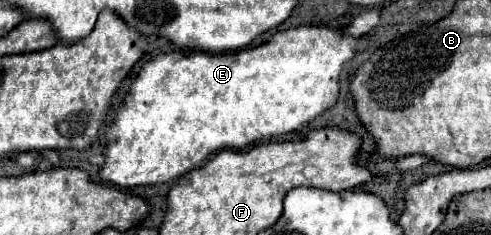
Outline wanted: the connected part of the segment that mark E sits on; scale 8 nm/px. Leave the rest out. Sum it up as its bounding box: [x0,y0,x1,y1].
[101,26,371,188]

